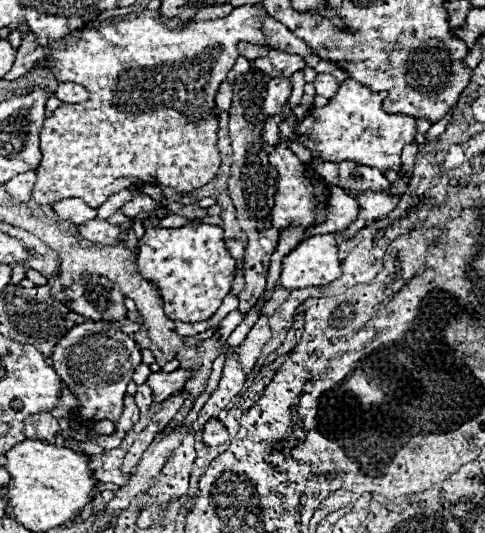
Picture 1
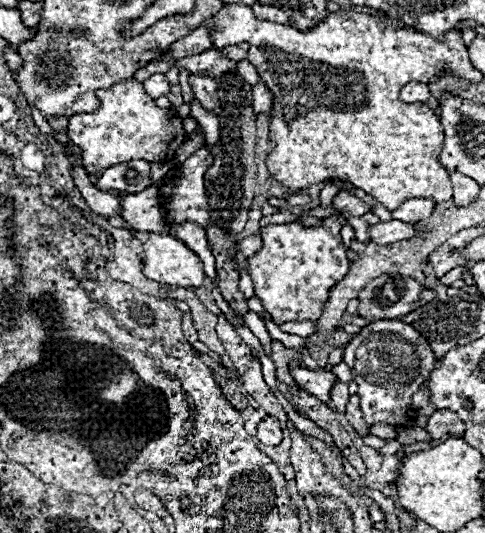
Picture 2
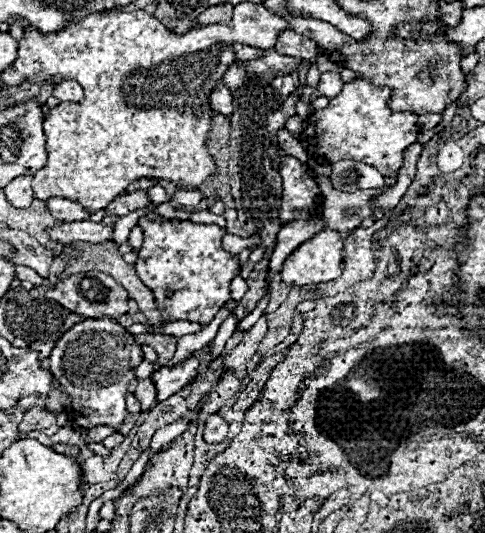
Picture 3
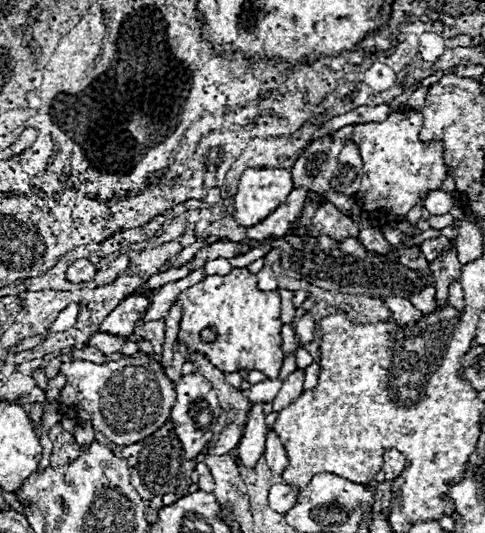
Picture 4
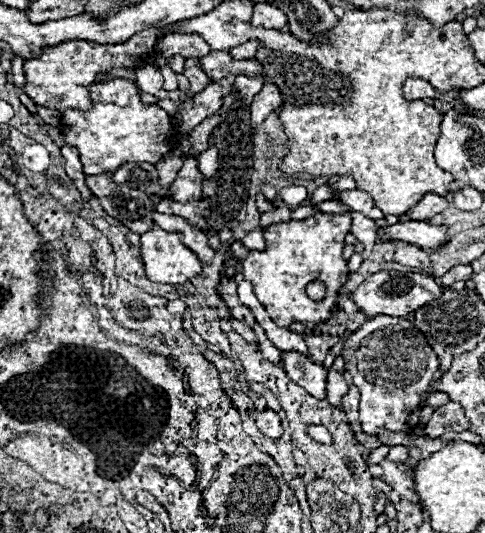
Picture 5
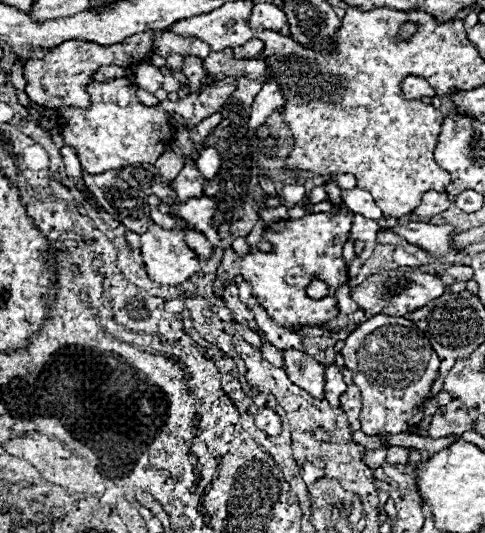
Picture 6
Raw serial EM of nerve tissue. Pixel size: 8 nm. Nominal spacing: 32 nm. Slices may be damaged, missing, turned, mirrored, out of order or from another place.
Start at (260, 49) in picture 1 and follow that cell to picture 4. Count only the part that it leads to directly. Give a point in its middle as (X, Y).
(455, 297)

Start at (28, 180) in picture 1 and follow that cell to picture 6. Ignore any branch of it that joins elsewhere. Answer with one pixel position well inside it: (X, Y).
(469, 201)

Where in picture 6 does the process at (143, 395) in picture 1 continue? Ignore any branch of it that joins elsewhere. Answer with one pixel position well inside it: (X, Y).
(335, 386)

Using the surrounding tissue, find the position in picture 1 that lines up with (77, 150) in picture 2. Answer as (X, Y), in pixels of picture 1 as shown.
(407, 150)

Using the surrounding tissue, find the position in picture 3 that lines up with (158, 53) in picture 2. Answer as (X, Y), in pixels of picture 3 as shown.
(326, 53)

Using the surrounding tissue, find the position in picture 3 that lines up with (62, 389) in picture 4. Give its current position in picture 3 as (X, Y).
(95, 428)

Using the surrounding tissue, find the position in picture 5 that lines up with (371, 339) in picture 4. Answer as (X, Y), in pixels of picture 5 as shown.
(296, 129)

